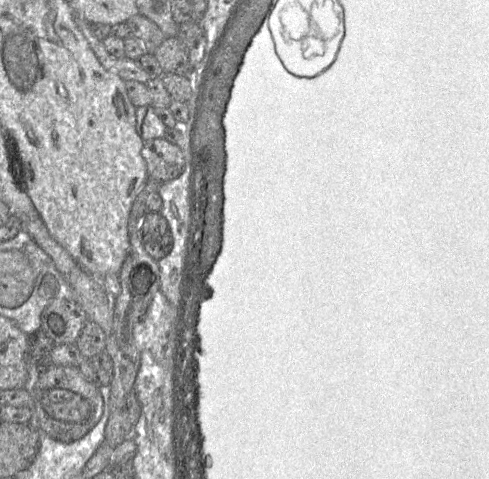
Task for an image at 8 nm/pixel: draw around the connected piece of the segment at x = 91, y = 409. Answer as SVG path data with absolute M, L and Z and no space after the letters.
M52 366L40 377L33 389L36 430L44 430L53 439L72 443L83 438L103 415L103 398L99 387L88 381L78 367Z

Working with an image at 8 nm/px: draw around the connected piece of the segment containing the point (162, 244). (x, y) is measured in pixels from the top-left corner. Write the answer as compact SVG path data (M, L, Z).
M148 212L141 222L142 244L156 261L164 258L173 247L173 237L166 219L159 212Z

